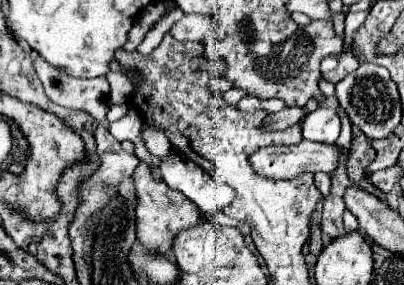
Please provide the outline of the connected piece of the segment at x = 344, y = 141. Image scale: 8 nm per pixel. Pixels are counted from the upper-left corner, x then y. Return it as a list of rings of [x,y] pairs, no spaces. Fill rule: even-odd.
[[[340,106],[337,107],[338,115],[340,115],[341,118],[341,132],[340,136],[336,141],[336,145],[339,146],[344,153],[347,153],[349,151],[349,147],[352,141],[352,124],[346,115],[344,109],[342,109]]]

